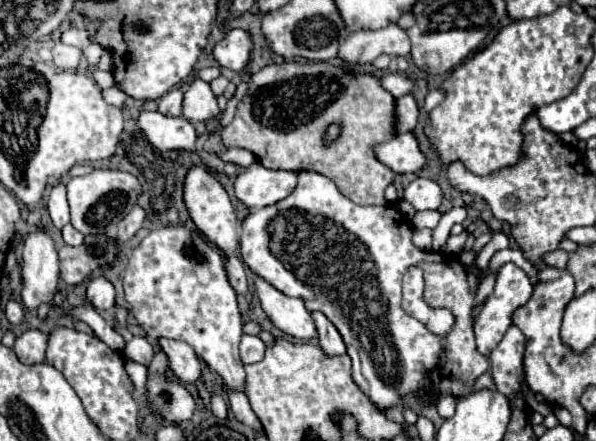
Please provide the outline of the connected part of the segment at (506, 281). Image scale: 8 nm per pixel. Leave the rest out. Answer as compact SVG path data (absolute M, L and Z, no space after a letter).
M506 262L498 274L496 274L496 286L494 286L494 292L488 296L482 312L480 312L480 318L476 320L474 324L474 334L476 334L476 346L478 346L478 352L482 356L488 358L488 354L500 344L500 340L504 338L508 326L512 324L512 312L526 304L530 300L530 294L532 294L532 282L528 282L528 276L524 274L524 270L520 270L518 266L512 266L512 262Z

